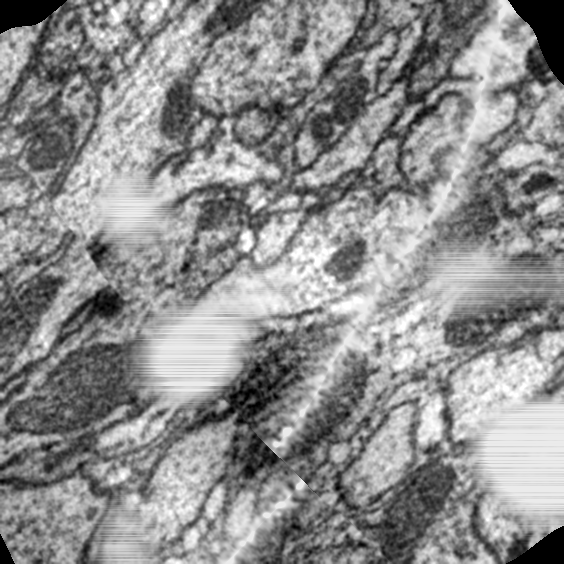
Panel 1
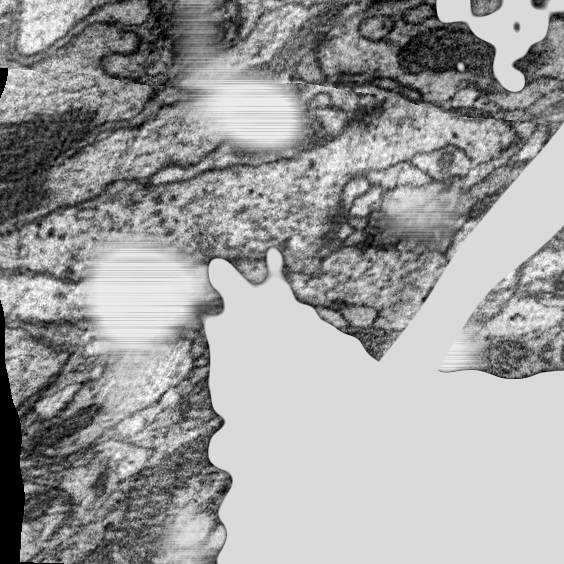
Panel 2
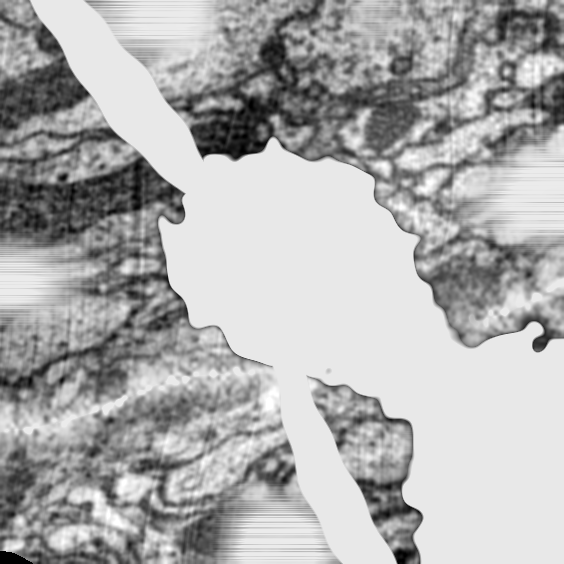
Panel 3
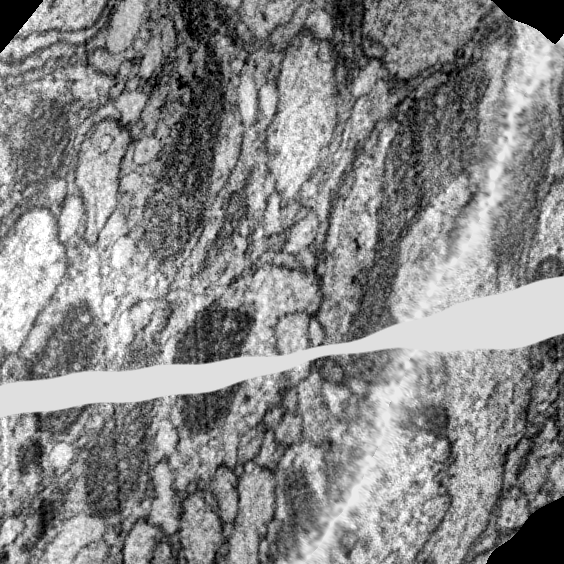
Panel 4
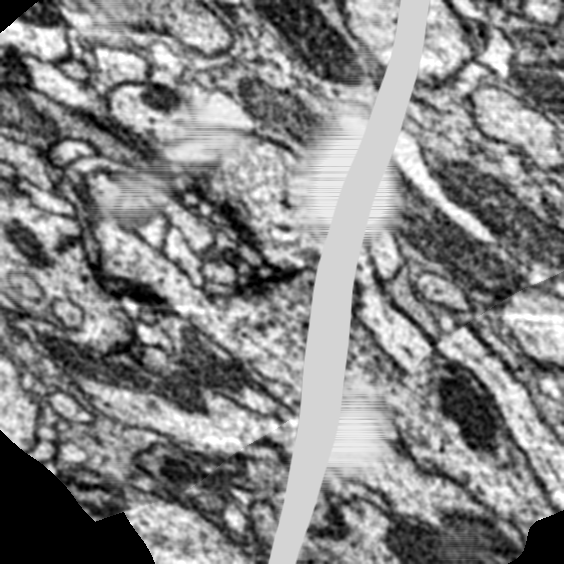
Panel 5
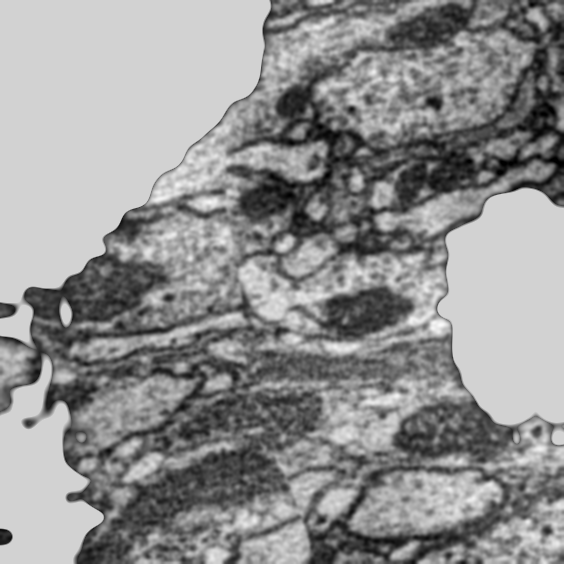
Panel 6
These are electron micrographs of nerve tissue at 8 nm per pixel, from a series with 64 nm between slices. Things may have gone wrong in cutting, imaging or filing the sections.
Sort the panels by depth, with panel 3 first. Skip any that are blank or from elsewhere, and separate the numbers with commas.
3, 4, 6, 1, 5, 2

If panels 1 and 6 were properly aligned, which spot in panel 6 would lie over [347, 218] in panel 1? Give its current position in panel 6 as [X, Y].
[383, 275]

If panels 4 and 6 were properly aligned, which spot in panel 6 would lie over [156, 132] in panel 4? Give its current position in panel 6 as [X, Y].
[226, 519]

